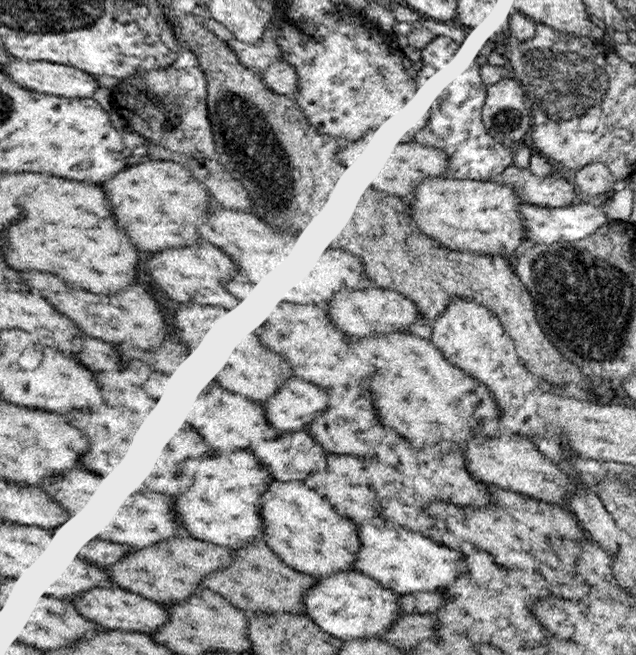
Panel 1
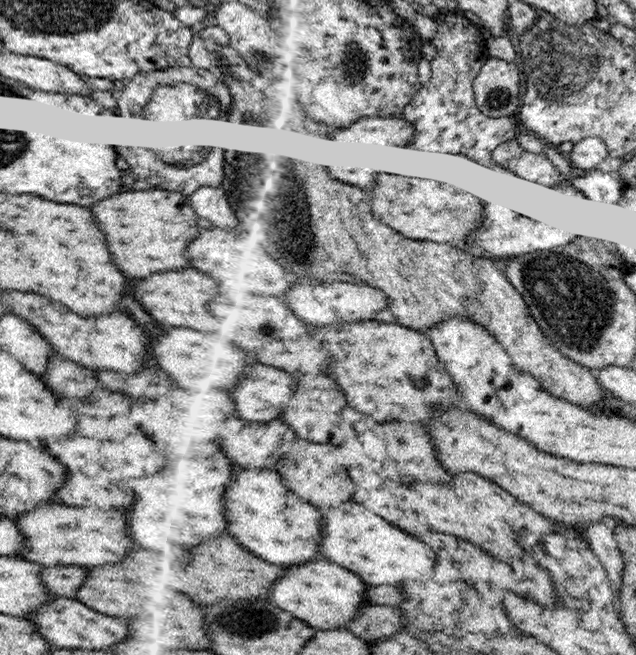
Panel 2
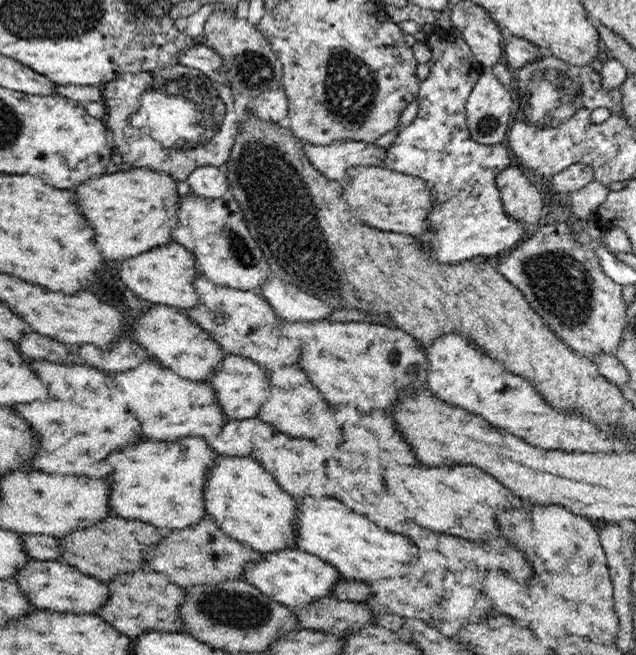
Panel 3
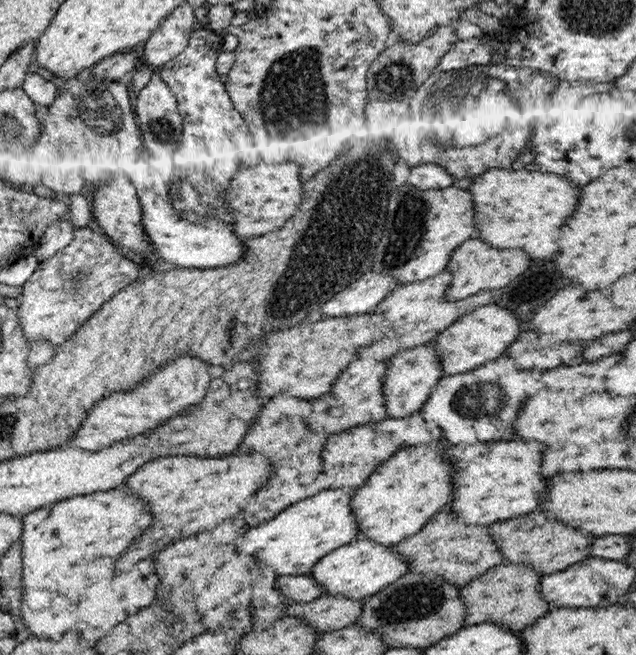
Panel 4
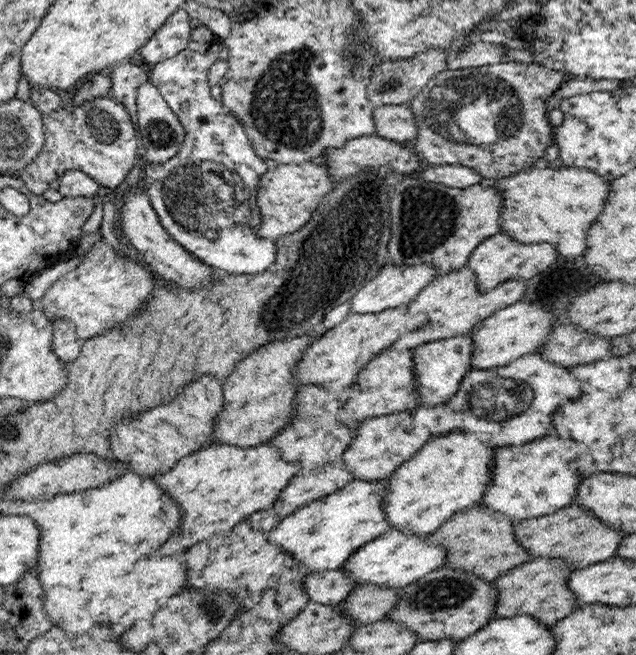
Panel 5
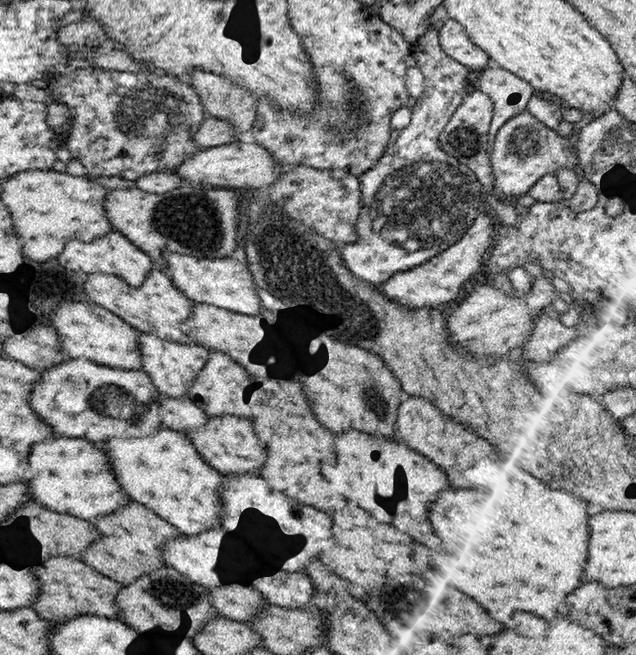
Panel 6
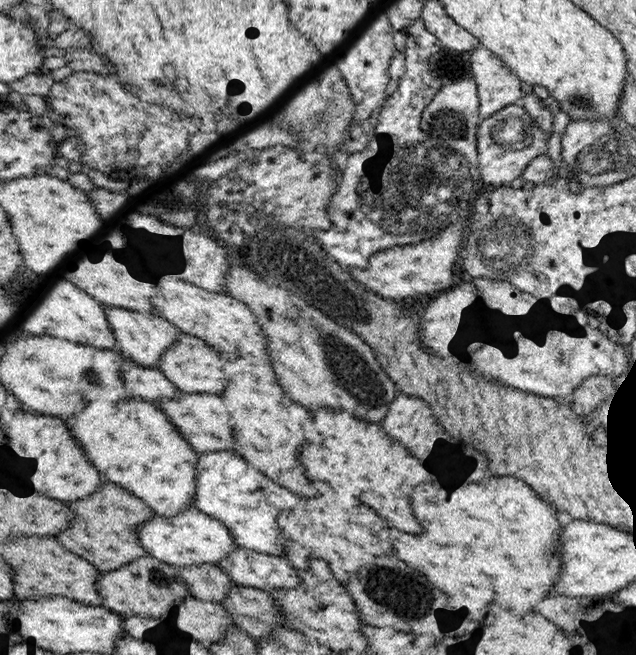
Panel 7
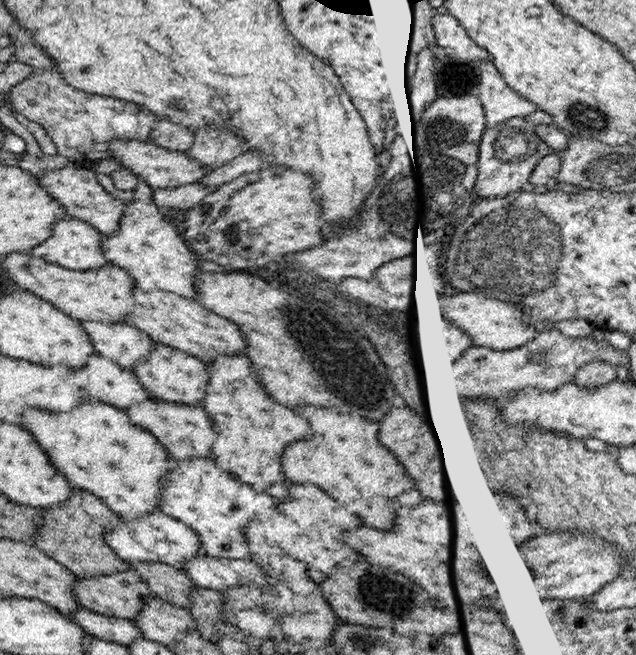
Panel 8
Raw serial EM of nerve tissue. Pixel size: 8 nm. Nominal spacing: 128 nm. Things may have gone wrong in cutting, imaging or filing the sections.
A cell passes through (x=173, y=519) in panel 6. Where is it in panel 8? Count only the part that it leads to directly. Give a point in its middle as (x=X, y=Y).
(x=99, y=451)

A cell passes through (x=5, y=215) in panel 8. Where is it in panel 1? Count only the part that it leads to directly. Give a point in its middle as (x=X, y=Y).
(x=160, y=204)

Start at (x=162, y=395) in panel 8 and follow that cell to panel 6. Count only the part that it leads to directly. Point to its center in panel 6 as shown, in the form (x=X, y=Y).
(x=213, y=391)

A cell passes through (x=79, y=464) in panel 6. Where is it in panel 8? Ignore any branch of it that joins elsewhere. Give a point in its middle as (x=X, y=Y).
(x=15, y=465)

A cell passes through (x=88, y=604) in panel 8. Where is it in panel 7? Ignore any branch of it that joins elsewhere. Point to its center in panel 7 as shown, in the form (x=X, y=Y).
(x=145, y=587)

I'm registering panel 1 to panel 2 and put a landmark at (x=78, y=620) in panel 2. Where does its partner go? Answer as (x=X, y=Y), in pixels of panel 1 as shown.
(x=94, y=596)

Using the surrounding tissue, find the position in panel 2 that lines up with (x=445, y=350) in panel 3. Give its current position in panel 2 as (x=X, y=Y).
(x=445, y=349)

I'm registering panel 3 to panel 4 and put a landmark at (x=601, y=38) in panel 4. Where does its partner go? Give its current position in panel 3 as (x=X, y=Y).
(x=42, y=38)

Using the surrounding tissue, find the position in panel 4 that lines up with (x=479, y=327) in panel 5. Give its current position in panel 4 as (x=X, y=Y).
(x=471, y=327)

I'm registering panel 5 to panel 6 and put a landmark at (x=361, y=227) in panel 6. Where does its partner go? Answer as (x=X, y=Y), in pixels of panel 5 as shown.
(x=271, y=222)

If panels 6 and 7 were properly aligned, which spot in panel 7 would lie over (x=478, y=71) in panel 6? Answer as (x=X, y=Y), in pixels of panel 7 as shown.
(x=469, y=53)

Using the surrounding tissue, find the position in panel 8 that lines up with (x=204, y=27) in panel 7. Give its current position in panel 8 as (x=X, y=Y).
(x=192, y=18)

